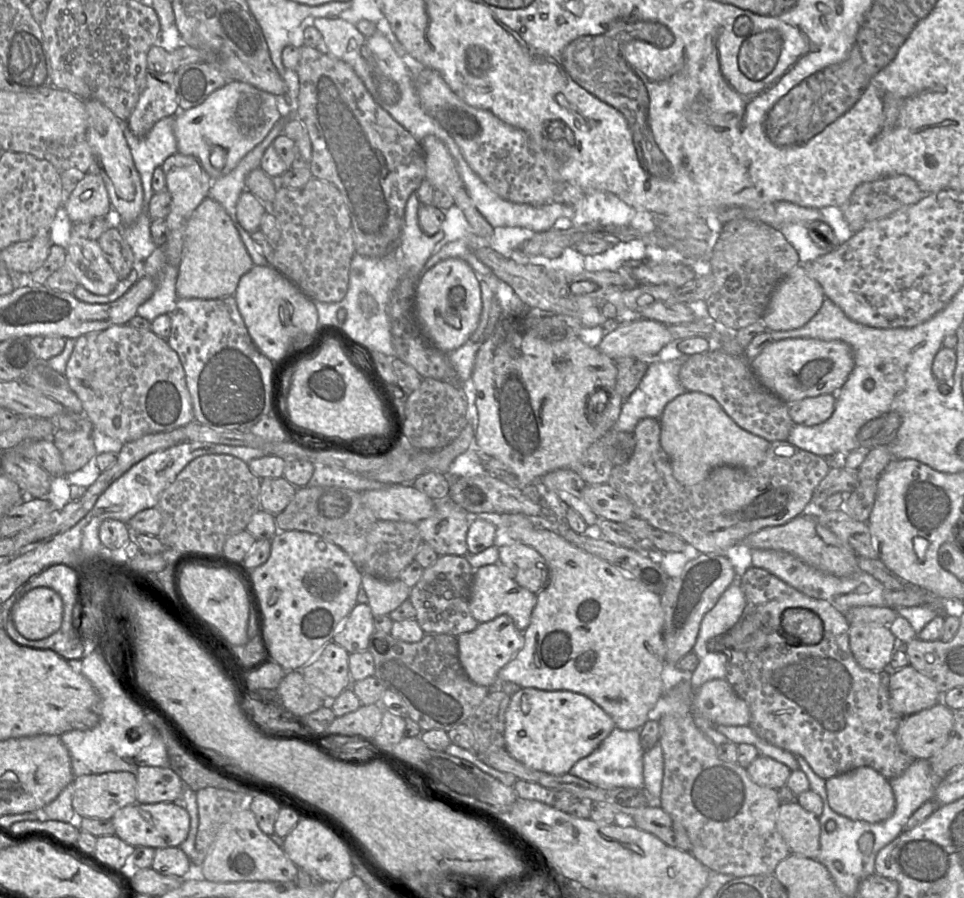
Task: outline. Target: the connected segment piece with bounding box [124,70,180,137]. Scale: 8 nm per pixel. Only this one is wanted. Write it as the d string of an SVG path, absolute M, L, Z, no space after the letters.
M147 70L146 87L130 118L124 123L134 135L145 136L159 120L175 116L180 111L175 73L173 70L165 73Z

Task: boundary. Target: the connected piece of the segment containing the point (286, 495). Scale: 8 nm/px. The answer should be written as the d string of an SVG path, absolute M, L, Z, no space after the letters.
M283 476L263 478L260 486L260 508L277 515L288 506L296 491L297 488Z

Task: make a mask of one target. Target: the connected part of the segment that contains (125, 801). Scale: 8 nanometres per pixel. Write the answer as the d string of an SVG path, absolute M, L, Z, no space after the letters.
M132 772L76 776L73 787L72 806L78 819L112 819L117 810L137 802L137 778Z

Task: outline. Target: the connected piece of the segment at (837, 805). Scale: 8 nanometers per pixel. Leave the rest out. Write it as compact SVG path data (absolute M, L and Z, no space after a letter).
M861 766L827 779L826 793L829 807L852 820L881 822L888 819L895 810L895 797L890 781L868 766Z

